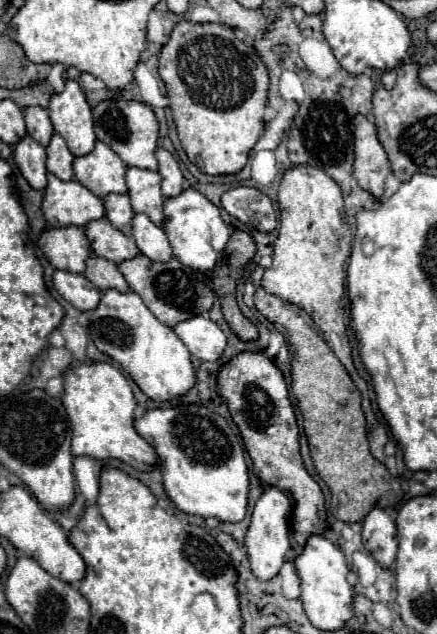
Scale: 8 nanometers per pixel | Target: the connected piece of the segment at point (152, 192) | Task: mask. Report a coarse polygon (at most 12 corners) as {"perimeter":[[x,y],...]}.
{"perimeter":[[127,169],[135,213],[163,225],[161,175]]}

